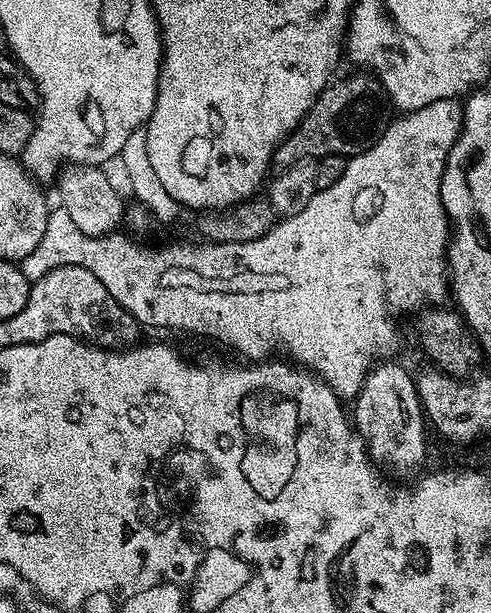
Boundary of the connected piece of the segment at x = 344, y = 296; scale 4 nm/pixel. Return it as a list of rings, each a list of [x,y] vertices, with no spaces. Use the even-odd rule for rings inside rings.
[[[457,100],[437,101],[428,103],[428,107],[420,107],[415,113],[407,113],[391,120],[384,135],[372,147],[368,147],[363,153],[357,153],[355,157],[349,158],[344,175],[328,187],[327,190],[318,190],[312,195],[308,207],[291,217],[279,220],[268,235],[251,241],[233,241],[232,243],[201,243],[202,245],[166,245],[163,249],[145,249],[134,241],[119,235],[107,235],[104,237],[93,237],[84,235],[76,223],[72,223],[72,215],[61,207],[51,208],[48,215],[48,227],[44,231],[44,239],[36,246],[36,251],[28,255],[20,262],[24,275],[32,283],[44,279],[48,271],[56,267],[84,267],[84,271],[92,271],[104,287],[108,287],[108,295],[120,303],[126,311],[138,320],[139,326],[151,325],[154,329],[187,329],[190,333],[203,333],[206,337],[219,337],[227,341],[238,353],[243,353],[246,359],[262,359],[267,356],[269,349],[286,348],[285,356],[291,362],[305,367],[311,373],[322,378],[324,384],[332,387],[332,391],[340,398],[353,399],[362,390],[364,379],[371,371],[376,359],[386,359],[390,352],[398,345],[398,320],[405,315],[406,309],[425,310],[427,307],[438,307],[452,289],[452,281],[448,276],[448,250],[452,240],[452,226],[446,215],[446,208],[440,195],[440,183],[444,175],[444,167],[448,155],[458,138],[458,132],[462,130],[462,105]]]

